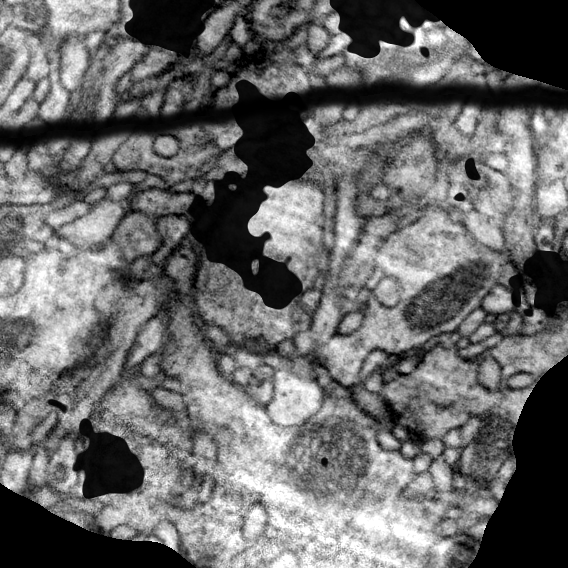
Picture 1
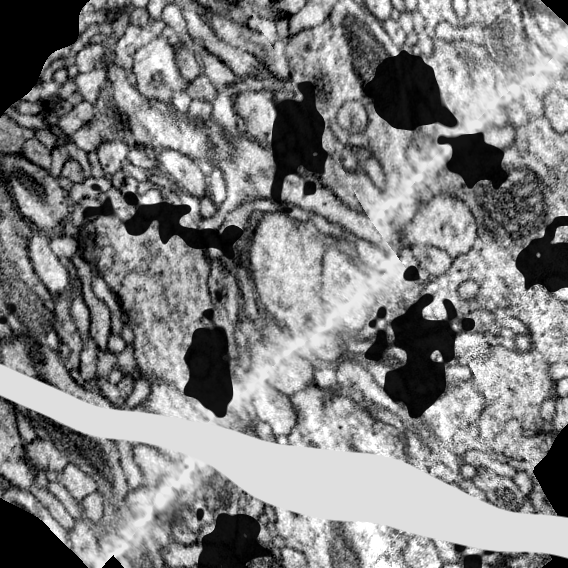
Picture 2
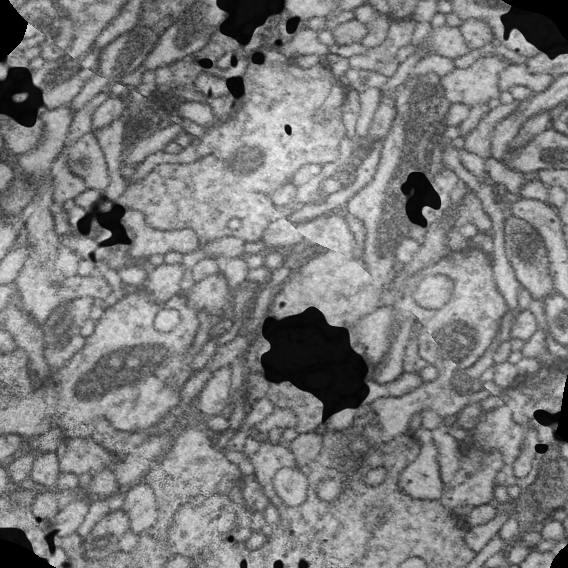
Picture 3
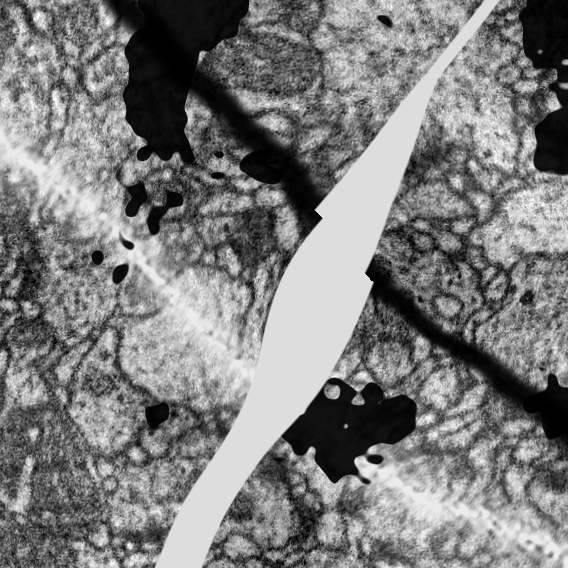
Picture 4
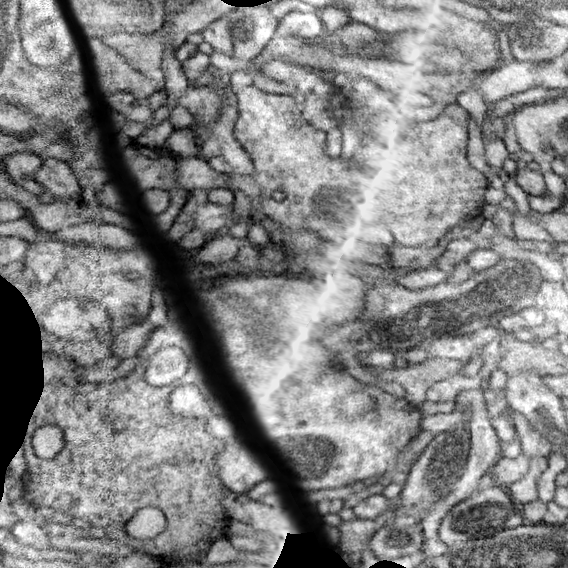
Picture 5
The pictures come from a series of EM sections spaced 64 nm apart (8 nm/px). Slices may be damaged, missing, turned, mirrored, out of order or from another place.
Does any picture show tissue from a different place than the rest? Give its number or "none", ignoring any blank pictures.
4

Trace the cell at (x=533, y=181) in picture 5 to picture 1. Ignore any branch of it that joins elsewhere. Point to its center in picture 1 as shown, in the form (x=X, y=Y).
(x=318, y=36)

